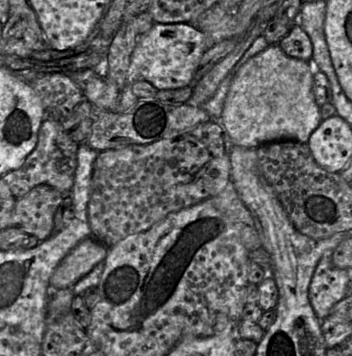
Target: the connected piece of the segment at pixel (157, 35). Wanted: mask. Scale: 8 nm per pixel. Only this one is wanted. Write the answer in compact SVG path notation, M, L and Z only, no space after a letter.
M154 23L151 29L139 35L131 54L128 83L138 78L148 81L157 90L179 89L194 83L200 60L209 48L207 35L189 23Z

